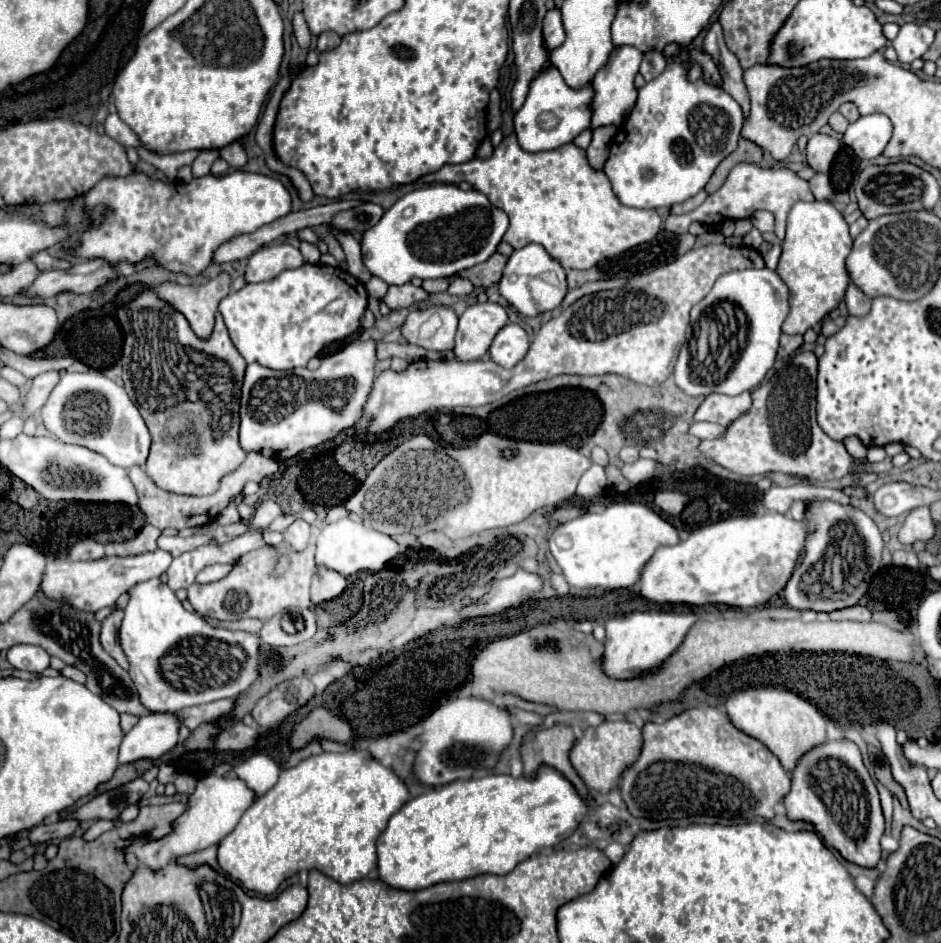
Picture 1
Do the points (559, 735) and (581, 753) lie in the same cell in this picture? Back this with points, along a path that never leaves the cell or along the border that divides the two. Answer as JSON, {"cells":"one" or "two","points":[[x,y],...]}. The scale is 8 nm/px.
{"cells":"two","points":[[578,736],[576,745],[570,750],[570,760],[578,776],[580,776],[584,784],[591,791],[596,793],[596,796]]}

